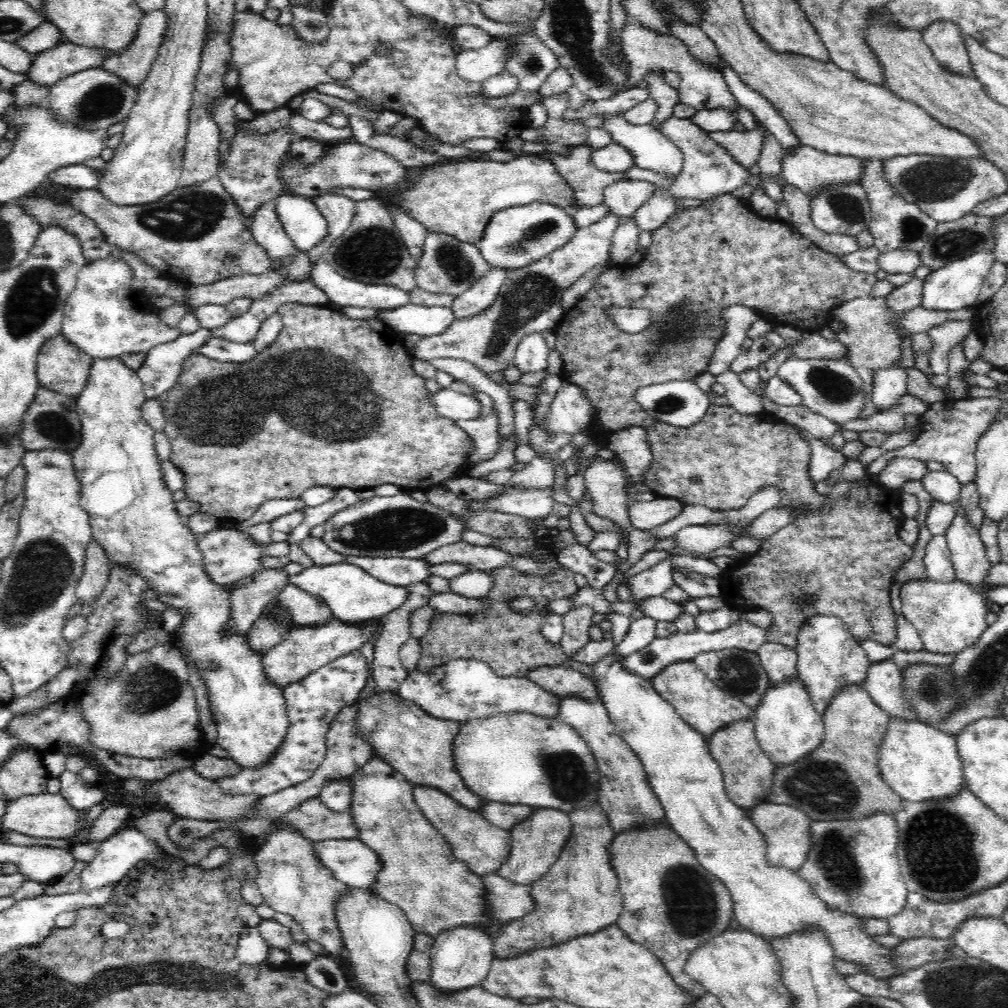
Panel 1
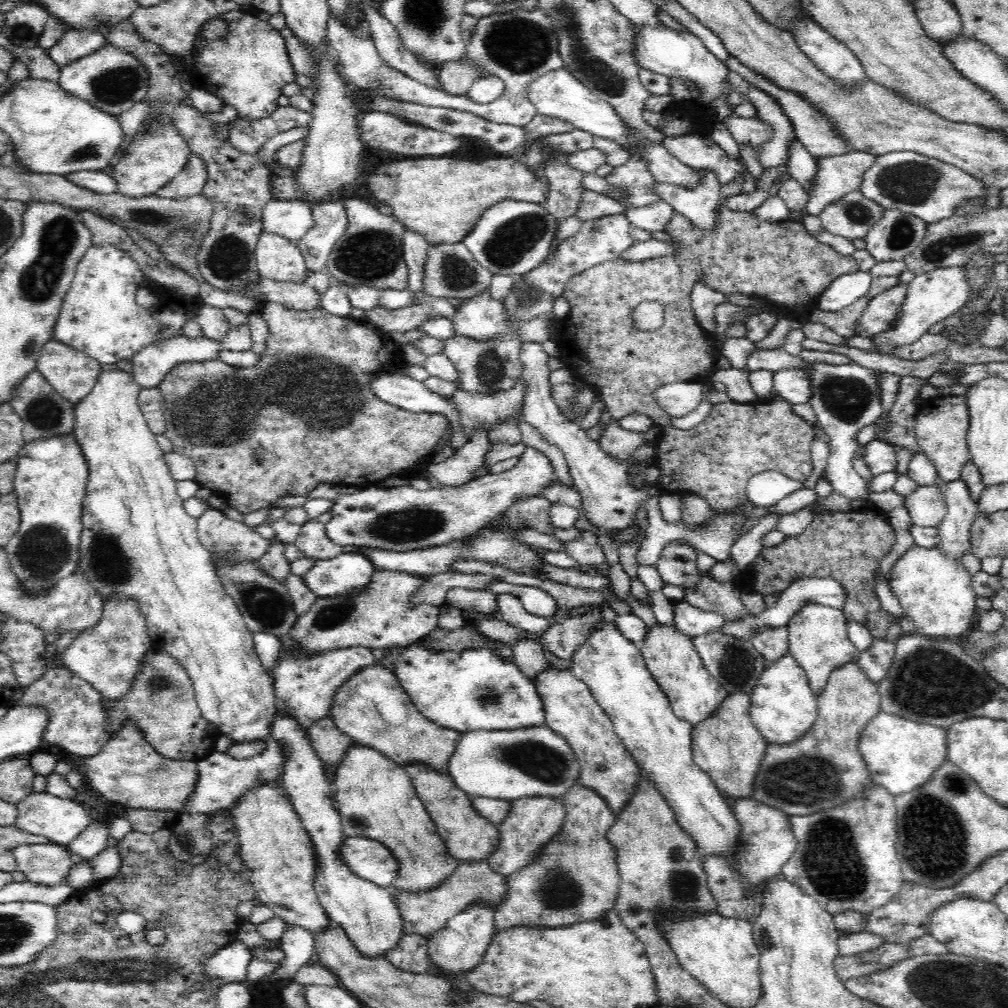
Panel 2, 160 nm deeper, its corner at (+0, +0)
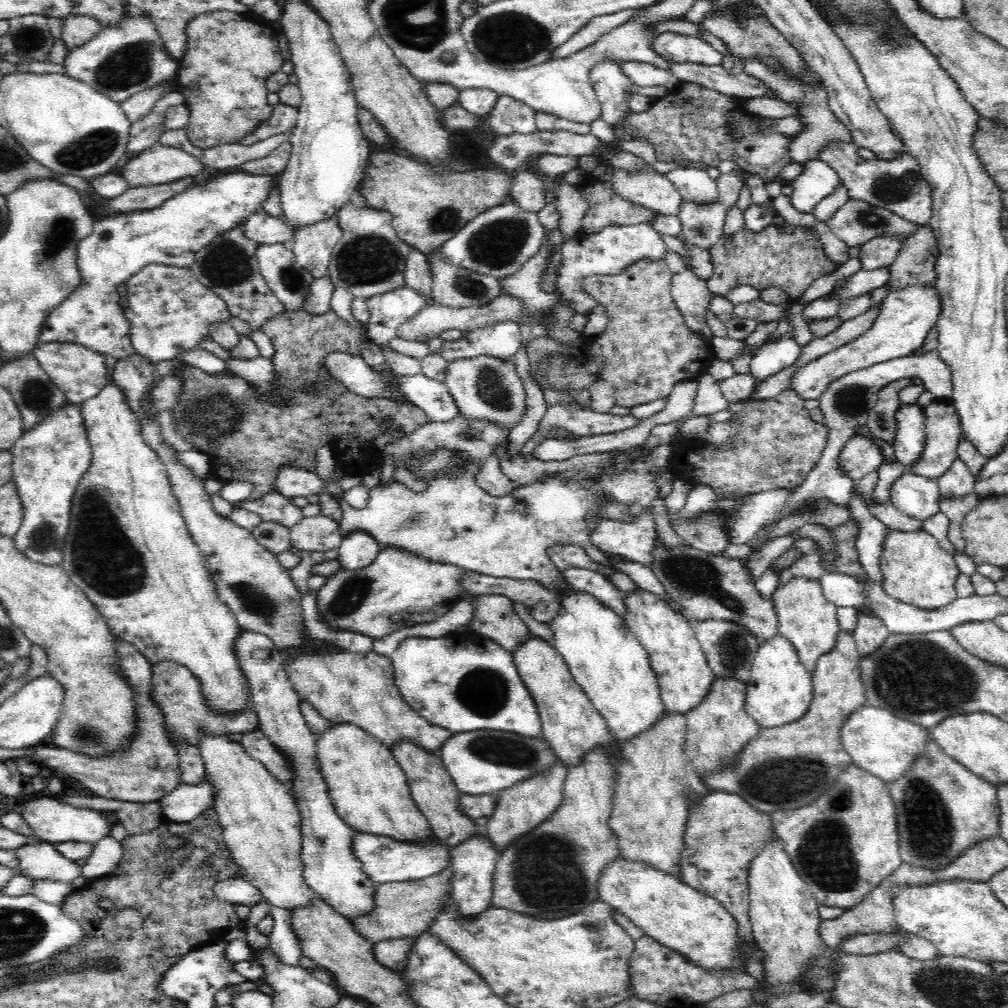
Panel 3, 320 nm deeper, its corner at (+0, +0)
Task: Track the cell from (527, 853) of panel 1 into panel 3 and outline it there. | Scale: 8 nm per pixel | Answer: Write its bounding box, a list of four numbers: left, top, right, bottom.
[487,756,567,852]

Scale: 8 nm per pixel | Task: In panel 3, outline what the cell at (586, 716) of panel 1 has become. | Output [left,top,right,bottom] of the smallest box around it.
[510,632,618,767]

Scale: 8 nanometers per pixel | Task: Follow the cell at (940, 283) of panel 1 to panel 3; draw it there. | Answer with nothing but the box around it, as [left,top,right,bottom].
[791,285,940,400]

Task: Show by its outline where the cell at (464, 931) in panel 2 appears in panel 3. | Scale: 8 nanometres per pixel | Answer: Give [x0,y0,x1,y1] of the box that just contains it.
[450,834,499,914]

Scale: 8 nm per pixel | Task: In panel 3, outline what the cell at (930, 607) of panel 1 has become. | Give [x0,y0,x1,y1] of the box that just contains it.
[880,529,961,608]

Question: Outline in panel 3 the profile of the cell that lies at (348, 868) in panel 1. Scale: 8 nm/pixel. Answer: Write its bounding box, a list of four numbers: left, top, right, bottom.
[353,833,450,885]

